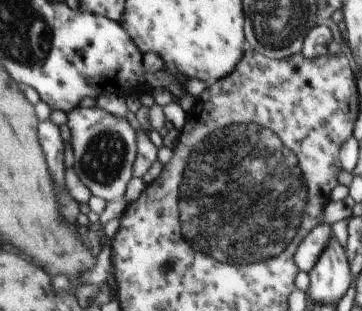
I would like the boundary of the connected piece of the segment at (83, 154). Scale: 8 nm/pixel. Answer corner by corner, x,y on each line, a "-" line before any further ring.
78,106
66,113
65,124
70,131
69,141
74,155
72,170
81,180
81,183
87,187
91,195
101,197
106,202
121,198
127,181
131,179
131,163
135,159
135,133
129,127
127,119
115,117
96,106
89,109

